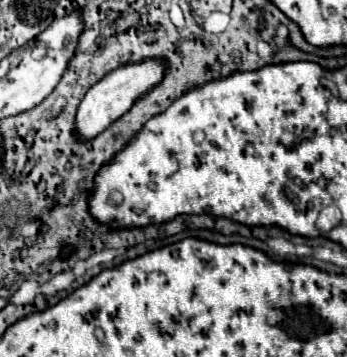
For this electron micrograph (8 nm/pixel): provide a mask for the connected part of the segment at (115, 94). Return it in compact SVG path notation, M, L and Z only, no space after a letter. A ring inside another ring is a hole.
M145 60L139 64L127 64L109 72L85 94L77 112L77 134L81 134L81 138L93 138L101 130L105 130L105 126L121 118L133 106L133 102L141 98L141 94L149 92L161 80L163 68L165 64L161 60Z

